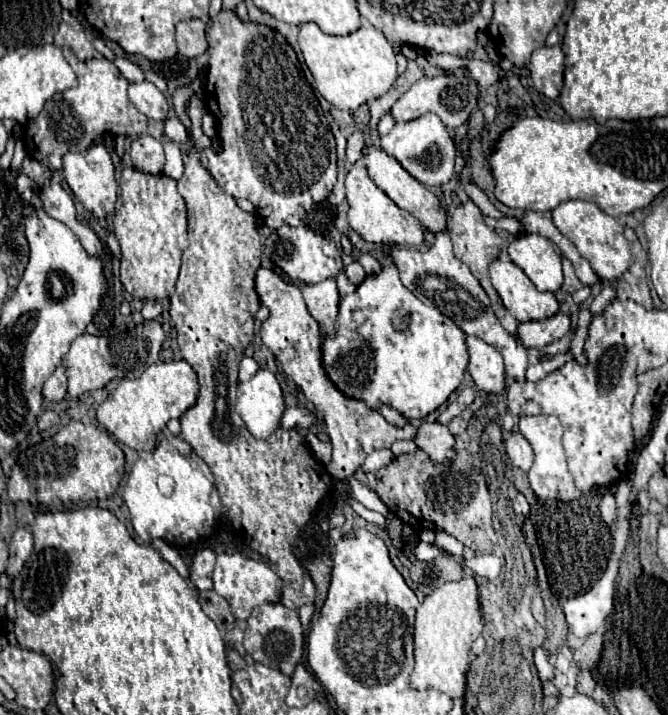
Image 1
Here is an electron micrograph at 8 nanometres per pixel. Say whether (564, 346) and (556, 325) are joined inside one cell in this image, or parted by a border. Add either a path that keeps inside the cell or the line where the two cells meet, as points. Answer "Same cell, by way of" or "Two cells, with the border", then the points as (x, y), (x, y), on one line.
Two cells, with the border (538, 353), (548, 345), (561, 339), (564, 335), (567, 335), (573, 328)

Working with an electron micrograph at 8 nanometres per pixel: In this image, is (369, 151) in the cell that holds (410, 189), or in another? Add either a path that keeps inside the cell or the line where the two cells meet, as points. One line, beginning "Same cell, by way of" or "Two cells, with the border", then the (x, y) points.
Same cell, by way of (404, 189), (374, 156)

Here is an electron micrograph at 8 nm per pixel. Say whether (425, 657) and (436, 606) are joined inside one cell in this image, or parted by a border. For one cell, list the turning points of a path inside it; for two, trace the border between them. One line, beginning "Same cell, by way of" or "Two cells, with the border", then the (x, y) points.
Same cell, by way of (427, 649)

